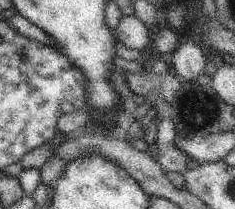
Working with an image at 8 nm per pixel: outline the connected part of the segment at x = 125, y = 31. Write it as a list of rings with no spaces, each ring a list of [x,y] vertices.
[[[122,17],[111,32],[120,46],[131,51],[140,51],[152,41],[153,32],[138,17]]]

